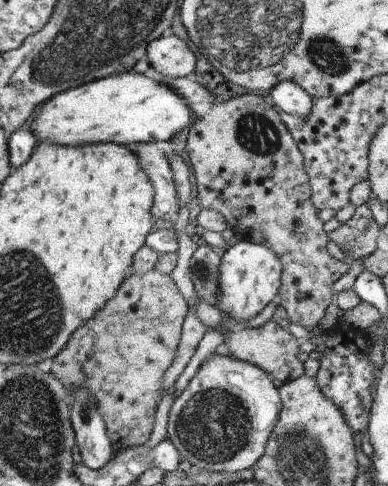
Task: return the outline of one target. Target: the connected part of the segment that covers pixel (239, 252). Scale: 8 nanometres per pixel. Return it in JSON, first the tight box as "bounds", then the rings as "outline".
{"bounds":[218,240,280,322],"outline":[[[247,240],[239,241],[221,254],[220,288],[218,288],[218,306],[222,314],[228,314],[232,320],[250,322],[272,302],[280,288],[280,262],[274,250],[265,243],[255,244]]]}

